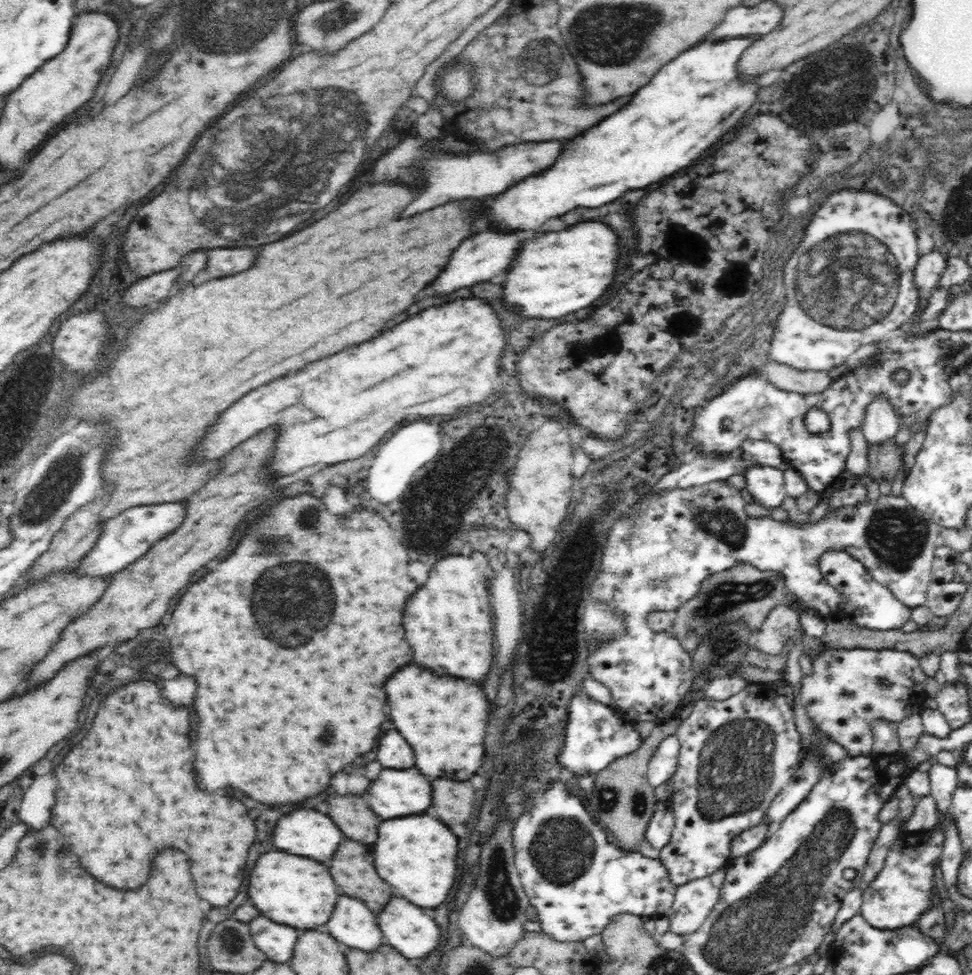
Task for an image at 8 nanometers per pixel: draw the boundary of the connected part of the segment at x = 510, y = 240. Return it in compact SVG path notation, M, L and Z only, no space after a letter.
M482 232L482 234L474 236L472 240L464 240L460 244L460 250L456 250L456 254L452 254L452 270L444 270L444 278L440 278L440 282L436 282L436 286L432 286L430 296L448 296L460 288L488 282L488 280L500 276L504 270L508 270L520 244L522 244L520 234L496 234L496 232Z

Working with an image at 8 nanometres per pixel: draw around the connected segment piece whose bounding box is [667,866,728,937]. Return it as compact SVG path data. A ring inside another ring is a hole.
M728 866L718 870L716 873L710 874L710 876L693 880L676 889L674 903L672 903L667 913L670 919L670 931L686 937L700 928L700 925L706 920L706 917L718 902L721 886L724 884L727 870Z

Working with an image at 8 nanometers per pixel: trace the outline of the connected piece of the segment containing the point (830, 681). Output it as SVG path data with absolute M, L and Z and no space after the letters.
M864 648L826 649L811 660L812 674L804 675L798 698L808 717L819 733L836 742L848 752L849 757L870 757L874 754L872 726L876 721L902 722L905 718L920 713L928 694L924 691L927 675L920 667L918 658L908 652L873 650Z

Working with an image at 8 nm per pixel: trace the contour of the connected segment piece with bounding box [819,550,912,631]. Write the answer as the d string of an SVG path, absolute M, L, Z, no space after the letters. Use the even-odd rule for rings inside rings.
M844 550L828 551L819 558L819 569L823 575L824 582L833 586L848 601L848 608L846 608L843 614L839 615L846 616L856 626L866 627L871 630L890 631L901 629L903 625L911 620L912 610L900 602L900 599L897 599L887 586L876 581L870 572L868 572L868 569L858 559L852 557L852 554L846 553Z

